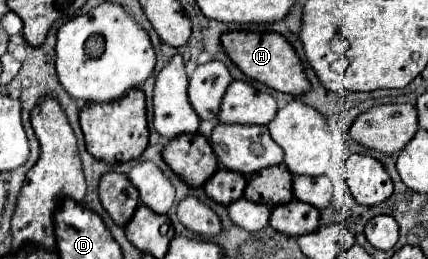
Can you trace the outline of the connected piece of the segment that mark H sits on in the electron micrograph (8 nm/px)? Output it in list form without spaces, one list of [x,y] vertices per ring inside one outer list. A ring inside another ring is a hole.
[[[230,31],[222,35],[222,47],[246,77],[258,83],[264,83],[270,89],[276,89],[294,97],[310,89],[310,81],[304,73],[304,67],[298,55],[294,53],[292,45],[278,33],[260,35],[260,33],[246,33],[246,31]]]

